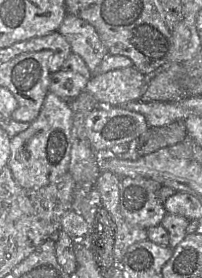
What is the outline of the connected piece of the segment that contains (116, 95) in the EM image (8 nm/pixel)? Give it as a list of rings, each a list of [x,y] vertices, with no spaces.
[[[135,66],[93,74],[85,91],[91,93],[100,105],[122,106],[141,99],[149,77]]]

